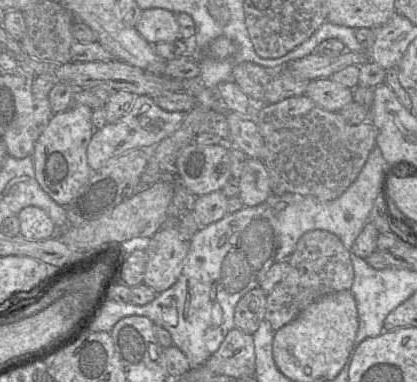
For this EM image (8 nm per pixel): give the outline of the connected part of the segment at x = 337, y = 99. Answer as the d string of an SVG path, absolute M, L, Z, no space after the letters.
M331 78L311 80L306 88L305 95L321 108L331 112L339 112L354 101L353 89L339 84Z

